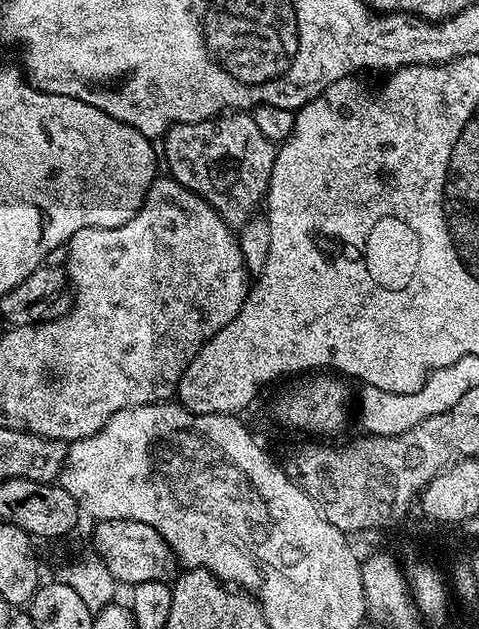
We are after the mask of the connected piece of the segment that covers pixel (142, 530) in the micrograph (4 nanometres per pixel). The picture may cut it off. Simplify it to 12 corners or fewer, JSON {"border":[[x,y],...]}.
{"border":[[150,524],[93,527],[95,557],[117,583],[163,582],[178,563]]}

